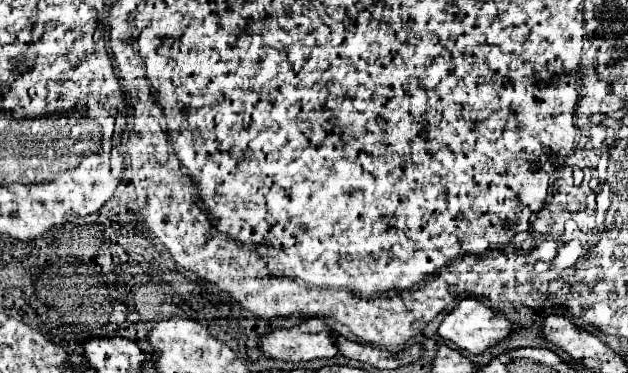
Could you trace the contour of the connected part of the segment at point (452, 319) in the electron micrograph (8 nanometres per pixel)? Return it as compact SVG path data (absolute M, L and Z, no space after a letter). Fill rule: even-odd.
M463 298L441 322L439 326L439 336L447 342L457 344L457 348L465 350L467 354L481 354L485 348L493 346L495 342L503 340L511 332L511 322L505 320L501 314L493 312L485 304L481 304L475 298Z

